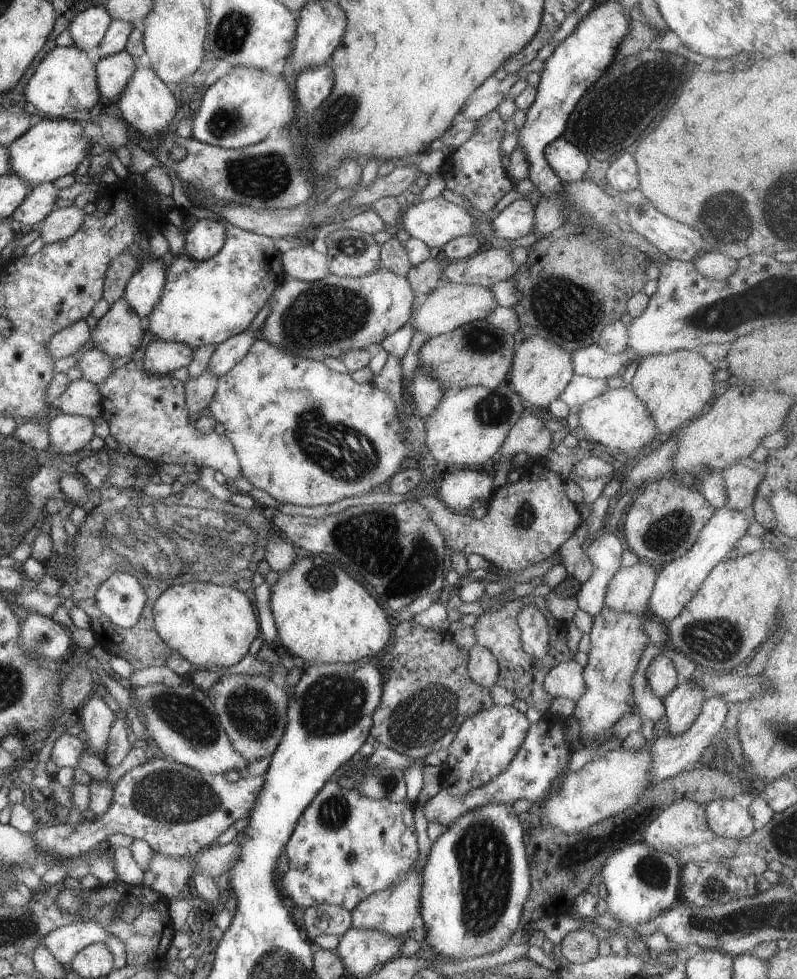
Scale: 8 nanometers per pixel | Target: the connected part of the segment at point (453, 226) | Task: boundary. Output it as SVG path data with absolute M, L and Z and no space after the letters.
M442 197L413 204L402 212L400 222L410 237L424 242L430 249L444 247L460 236L479 236L474 218L464 208Z

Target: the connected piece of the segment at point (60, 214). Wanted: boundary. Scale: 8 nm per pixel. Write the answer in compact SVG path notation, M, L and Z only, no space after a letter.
M75 205L60 208L48 214L36 228L44 245L61 242L73 236L83 226L85 216L85 212Z

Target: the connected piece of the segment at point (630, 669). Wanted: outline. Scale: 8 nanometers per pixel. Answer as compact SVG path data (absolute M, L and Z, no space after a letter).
M605 607L593 618L590 630L588 664L583 669L584 695L576 702L575 716L580 723L580 742L594 740L616 726L624 714L635 711L632 678L642 652L649 644L644 630L644 615L616 612Z

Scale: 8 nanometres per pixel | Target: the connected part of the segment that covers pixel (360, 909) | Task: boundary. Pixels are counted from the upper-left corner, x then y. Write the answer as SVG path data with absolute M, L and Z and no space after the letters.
M414 867L394 888L376 892L362 900L351 911L352 928L366 928L366 930L380 930L388 936L406 936L413 927L421 923L420 896L422 887L422 874Z

